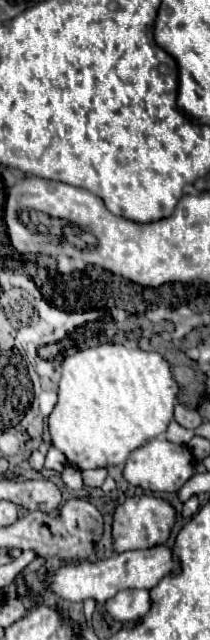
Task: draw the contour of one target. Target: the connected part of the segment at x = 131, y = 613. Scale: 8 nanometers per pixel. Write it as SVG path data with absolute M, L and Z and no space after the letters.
M127 589L119 591L107 601L107 611L113 619L121 623L137 623L151 609L151 597L145 589Z

